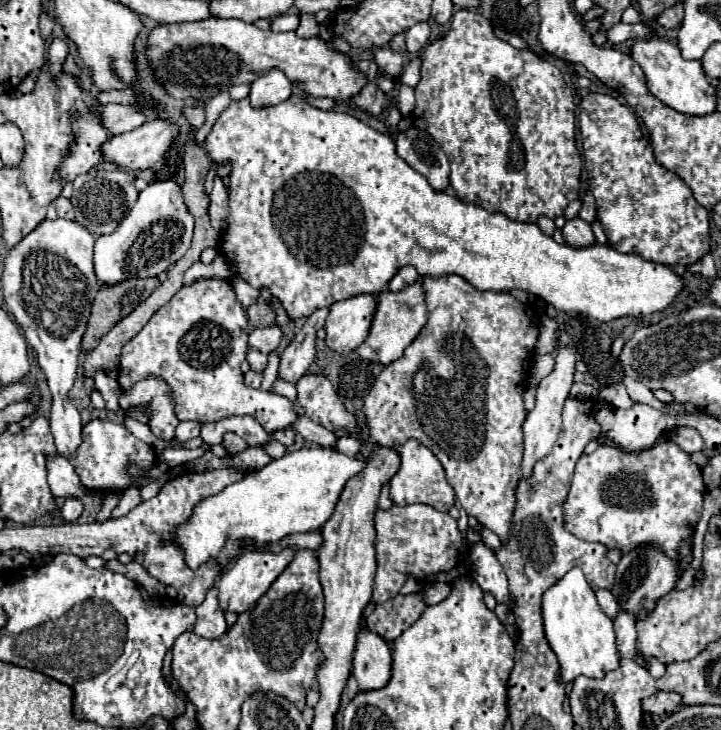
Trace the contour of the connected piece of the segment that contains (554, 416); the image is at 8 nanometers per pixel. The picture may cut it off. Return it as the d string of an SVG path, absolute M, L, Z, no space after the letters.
M559 348L557 356L555 356L555 362L557 362L555 370L539 382L535 408L527 414L527 418L523 422L523 440L525 440L523 462L521 462L521 478L523 480L527 480L533 474L533 464L537 460L545 458L553 450L553 444L555 444L555 440L557 440L557 436L561 432L561 410L563 410L563 404L569 398L569 390L573 386L577 354L571 348Z

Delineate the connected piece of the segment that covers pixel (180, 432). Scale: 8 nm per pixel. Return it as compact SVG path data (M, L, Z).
M179 422L177 432L175 432L175 438L179 442L187 442L191 438L197 438L199 436L199 430L201 430L201 424L195 424L195 422Z

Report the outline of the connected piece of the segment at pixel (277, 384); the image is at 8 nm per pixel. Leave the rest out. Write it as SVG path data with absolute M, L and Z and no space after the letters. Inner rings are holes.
M275 380L275 382L273 382L273 388L271 388L271 392L275 392L275 394L281 394L281 396L287 396L291 402L293 402L293 400L295 400L295 396L297 396L295 384L291 384L291 382L285 382L285 380Z

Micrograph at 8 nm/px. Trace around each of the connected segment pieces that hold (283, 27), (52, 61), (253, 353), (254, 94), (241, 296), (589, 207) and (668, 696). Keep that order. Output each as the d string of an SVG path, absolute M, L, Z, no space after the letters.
M283 14L275 17L271 22L271 30L274 32L295 31L299 25L299 16L293 14Z
M53 38L49 44L49 68L51 68L51 78L56 78L65 64L67 56L67 42L63 38Z
M247 346L247 362L251 364L251 368L253 368L253 370L263 372L263 370L265 370L265 366L267 366L267 354L263 354L263 352L259 352L259 350L255 350L255 348Z
M277 68L259 76L255 82L251 82L251 88L249 88L249 100L253 108L275 106L287 100L289 96L291 96L291 82Z
M235 278L235 294L237 294L237 300L249 308L251 304L255 304L255 300L259 298L259 290L255 290L253 286L249 286L243 278Z
M587 192L587 196L585 196L585 200L583 200L583 208L581 208L581 212L579 212L579 218L583 218L585 222L589 222L589 224L593 224L595 222L595 198L591 196L591 192Z
M657 692L653 696L647 696L641 702L645 712L651 714L671 714L675 710L679 710L679 696L675 696L675 692Z

